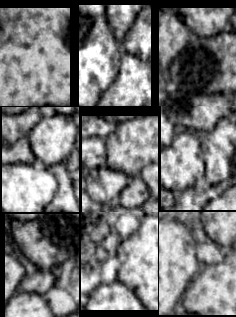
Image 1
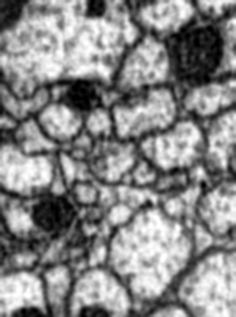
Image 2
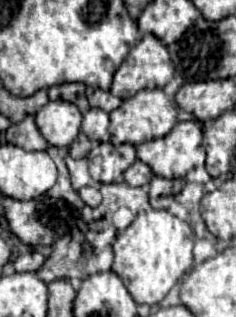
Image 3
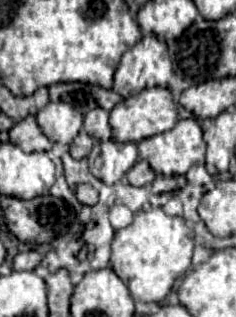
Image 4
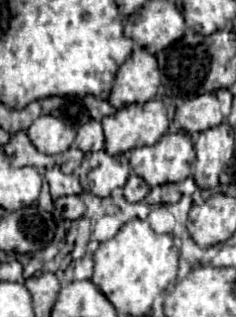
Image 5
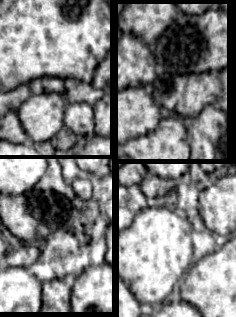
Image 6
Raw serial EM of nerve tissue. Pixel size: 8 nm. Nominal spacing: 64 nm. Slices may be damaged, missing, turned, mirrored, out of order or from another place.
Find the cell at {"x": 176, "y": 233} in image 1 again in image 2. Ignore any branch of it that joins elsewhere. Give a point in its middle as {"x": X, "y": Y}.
{"x": 148, "y": 254}

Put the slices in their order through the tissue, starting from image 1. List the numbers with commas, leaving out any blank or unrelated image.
1, 6, 3, 4, 2, 5

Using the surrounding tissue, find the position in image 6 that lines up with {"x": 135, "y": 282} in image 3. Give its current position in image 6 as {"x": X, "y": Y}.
{"x": 135, "y": 280}

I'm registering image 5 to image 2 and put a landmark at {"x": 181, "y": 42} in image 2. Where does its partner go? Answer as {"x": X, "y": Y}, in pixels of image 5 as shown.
{"x": 171, "y": 58}

